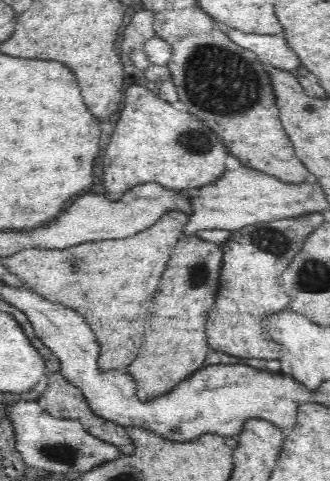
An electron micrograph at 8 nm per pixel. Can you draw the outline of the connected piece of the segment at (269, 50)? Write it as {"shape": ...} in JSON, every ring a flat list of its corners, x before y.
{"shape":[[228,27,224,28,224,32,233,43,255,53,267,67,279,68,295,74,296,69,301,65,297,54,289,48,284,32,277,35,261,35]]}

